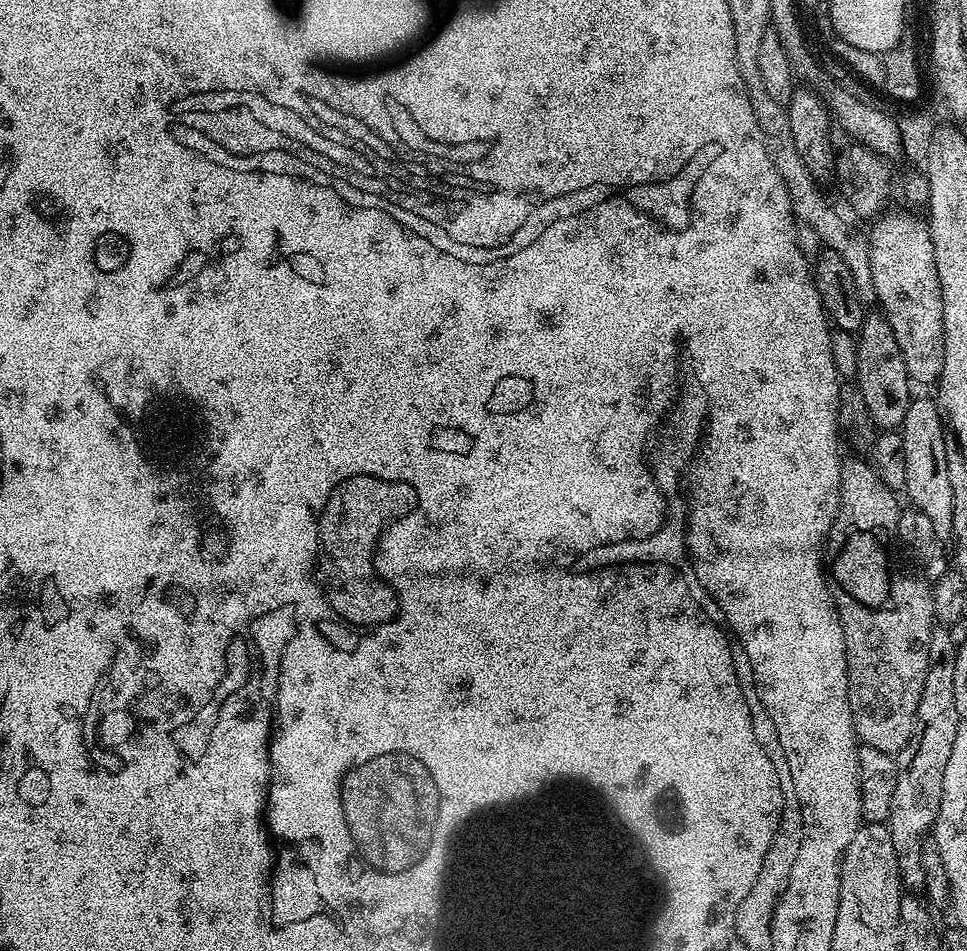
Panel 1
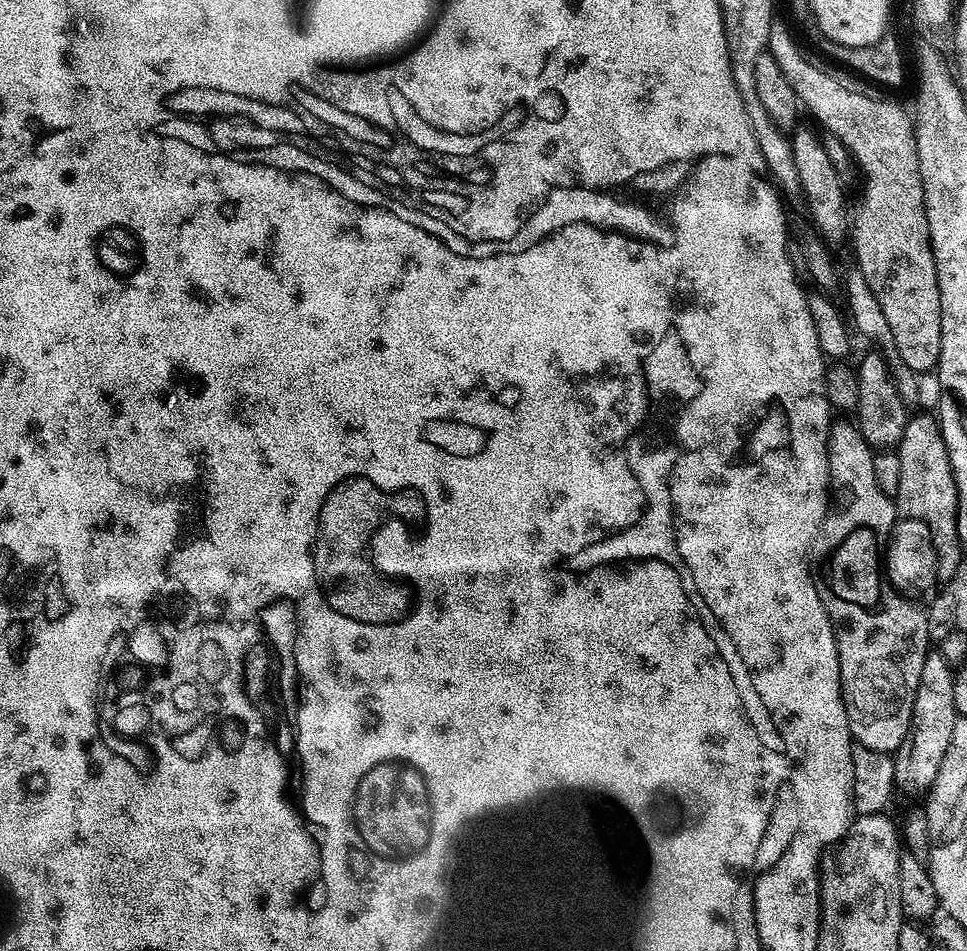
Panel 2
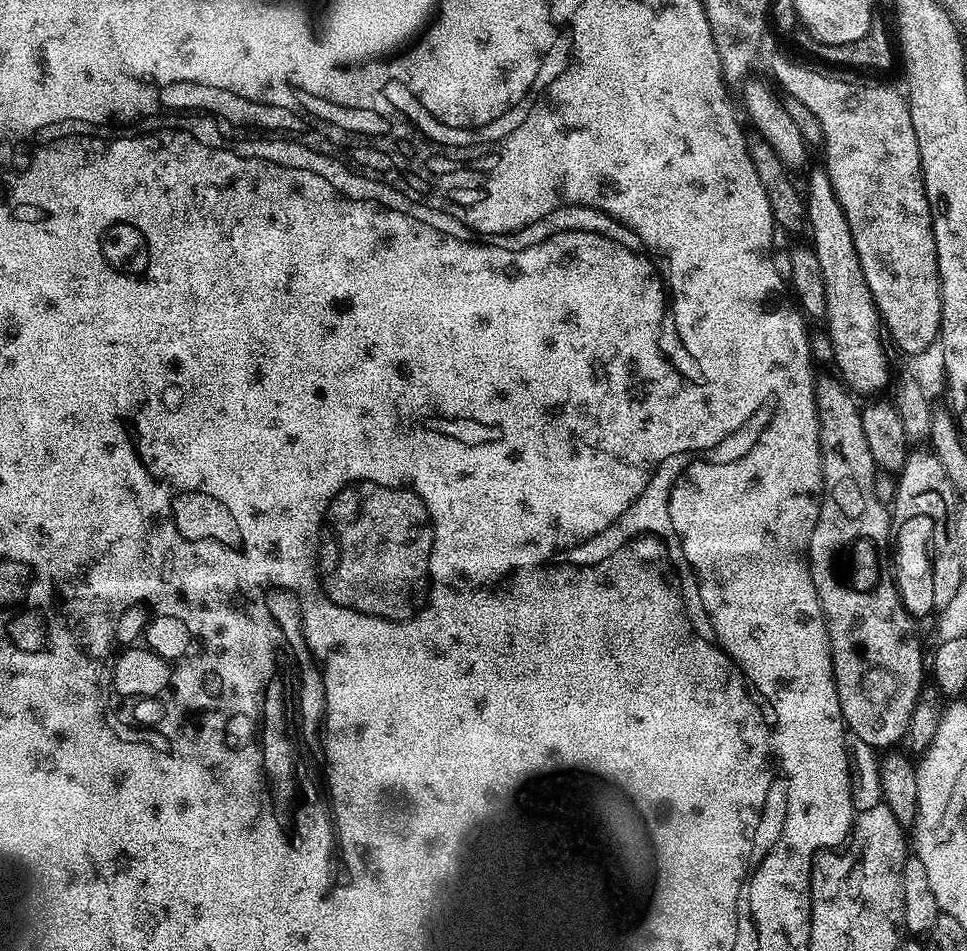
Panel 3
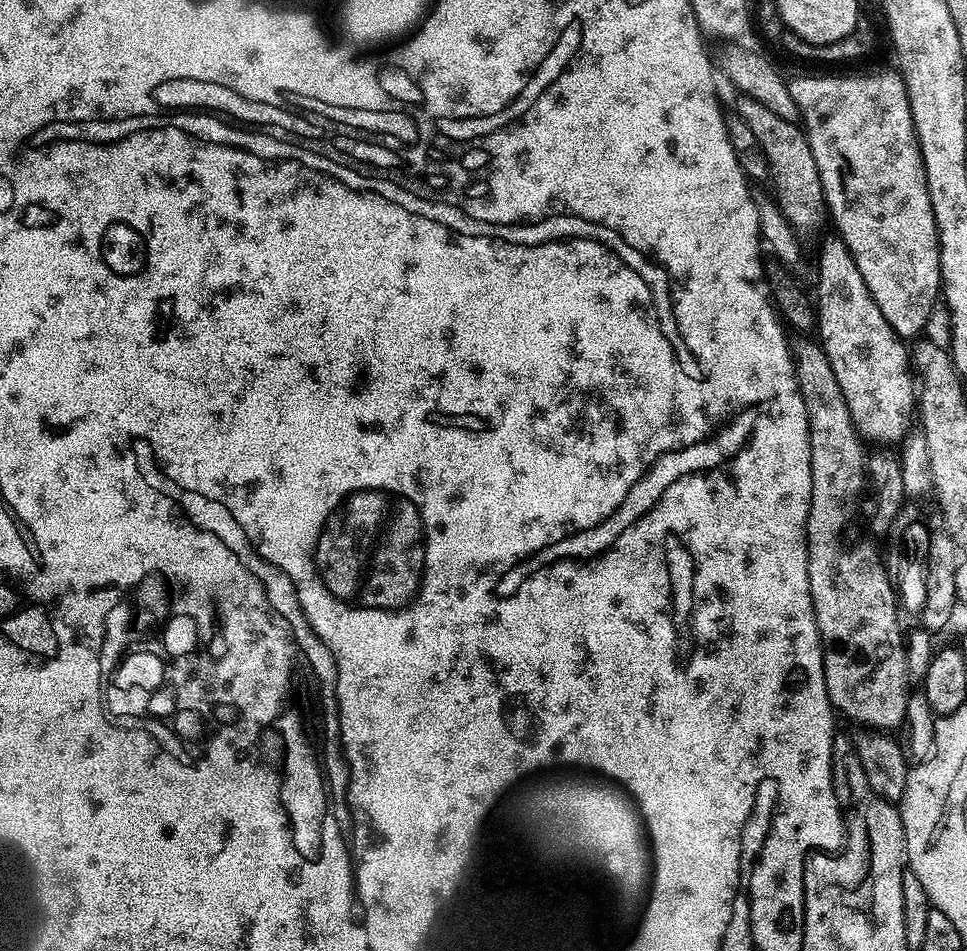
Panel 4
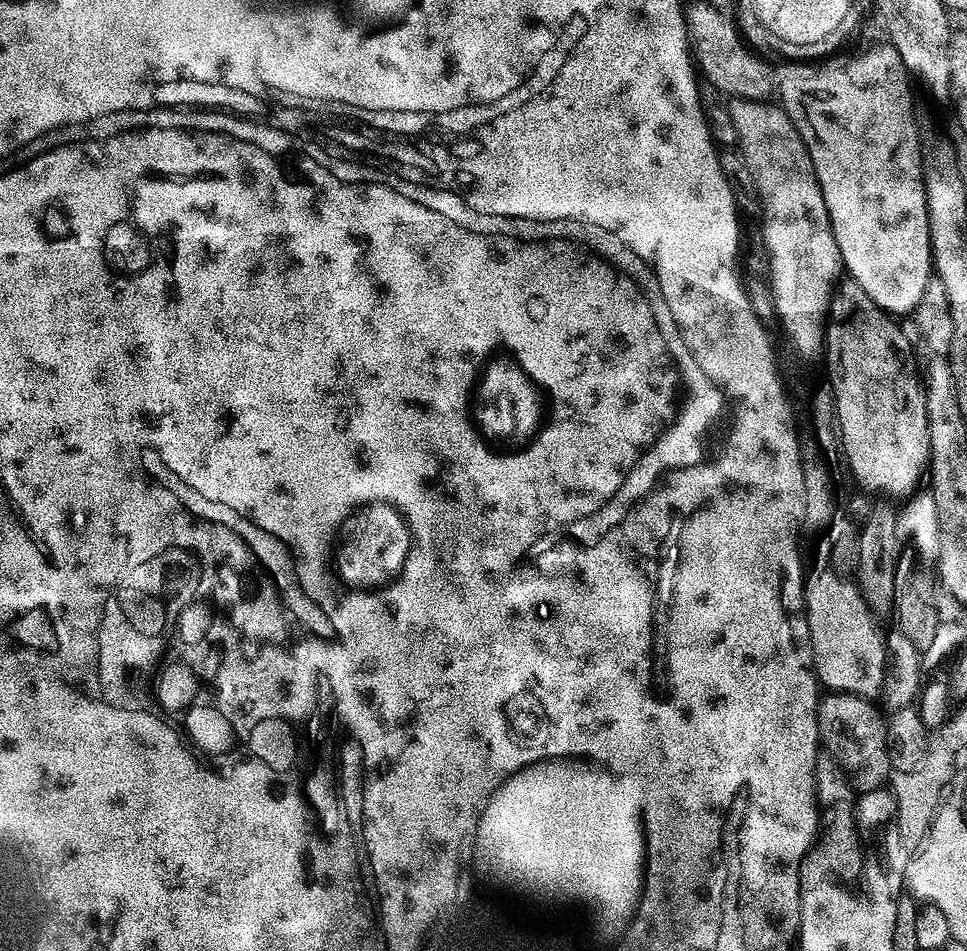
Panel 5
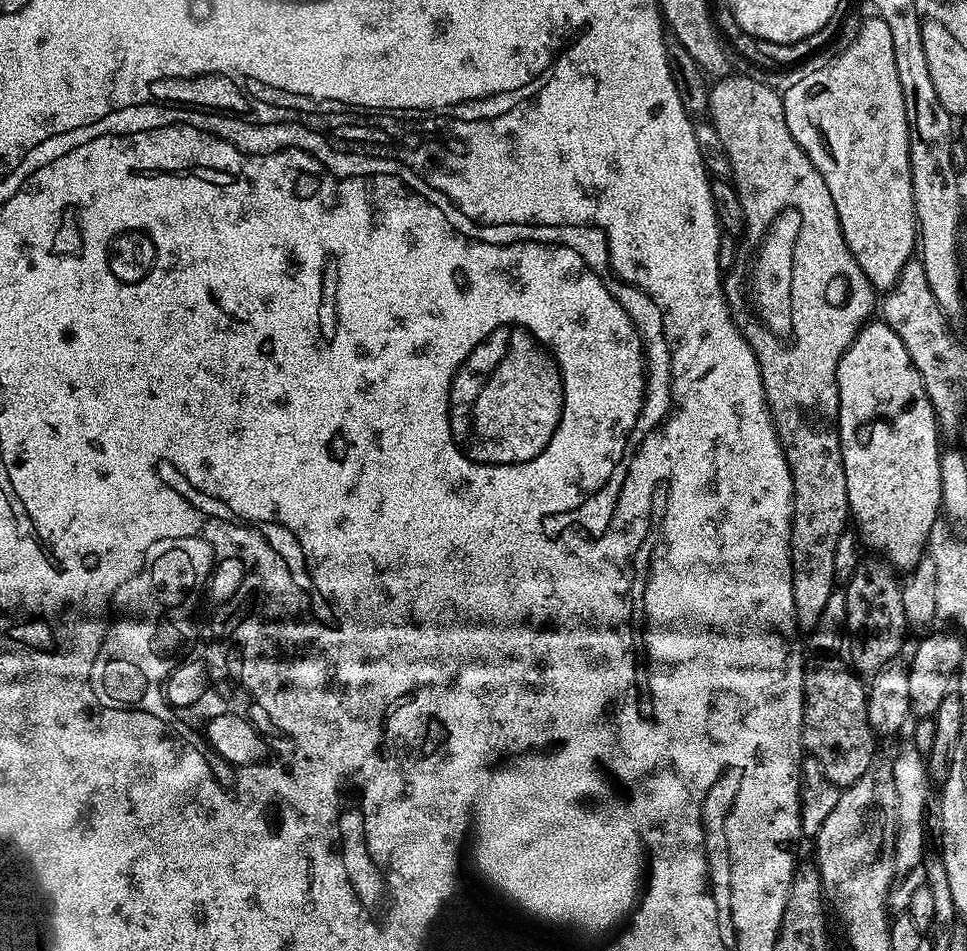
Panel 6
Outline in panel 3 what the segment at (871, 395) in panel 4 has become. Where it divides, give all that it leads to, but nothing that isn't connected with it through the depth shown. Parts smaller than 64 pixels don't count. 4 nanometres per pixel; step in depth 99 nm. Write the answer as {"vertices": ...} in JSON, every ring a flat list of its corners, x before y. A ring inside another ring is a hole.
{"vertices":[[819,171,808,176,806,228,809,233,812,231,810,245,818,256,825,283,825,317,832,343,831,359,836,362,835,371,839,379,853,393,868,396,871,392,882,391,888,384,888,352,884,349,886,336,882,331,880,313,870,294,870,286,866,286,866,274,862,274,862,262,858,262,858,250,854,250,850,222,846,222,846,214,842,214,842,206,834,194,827,171]]}

